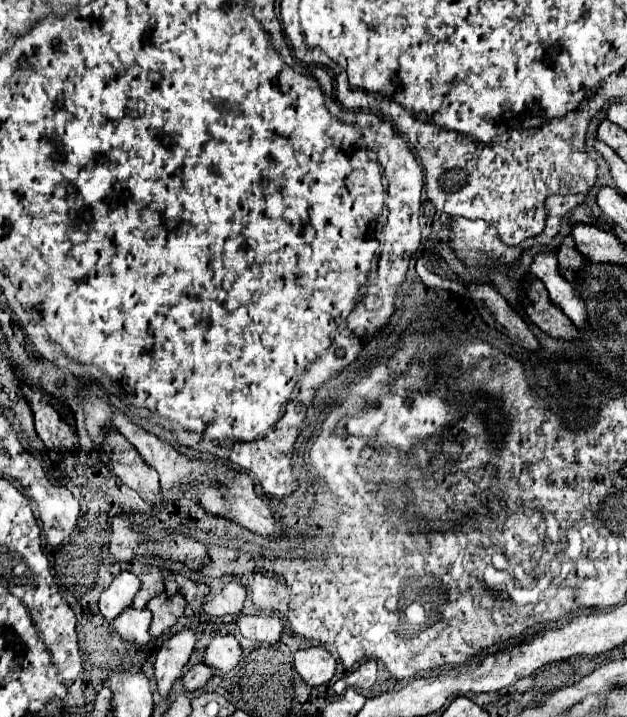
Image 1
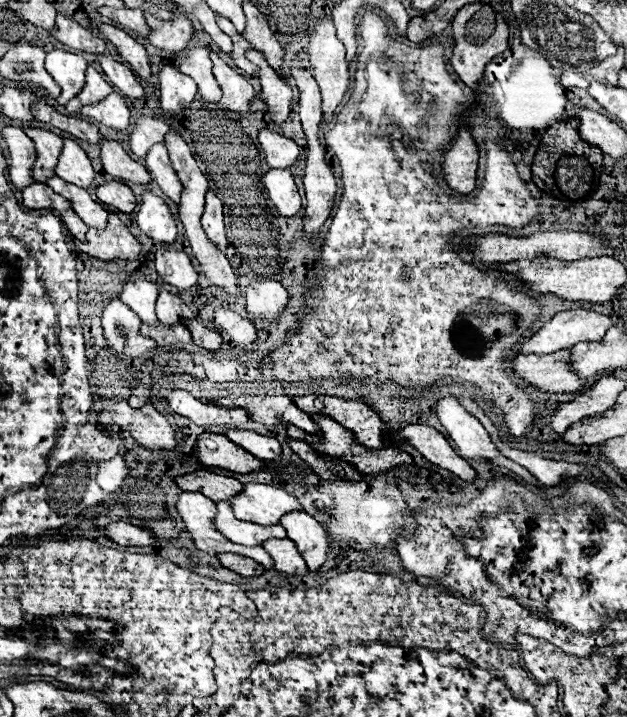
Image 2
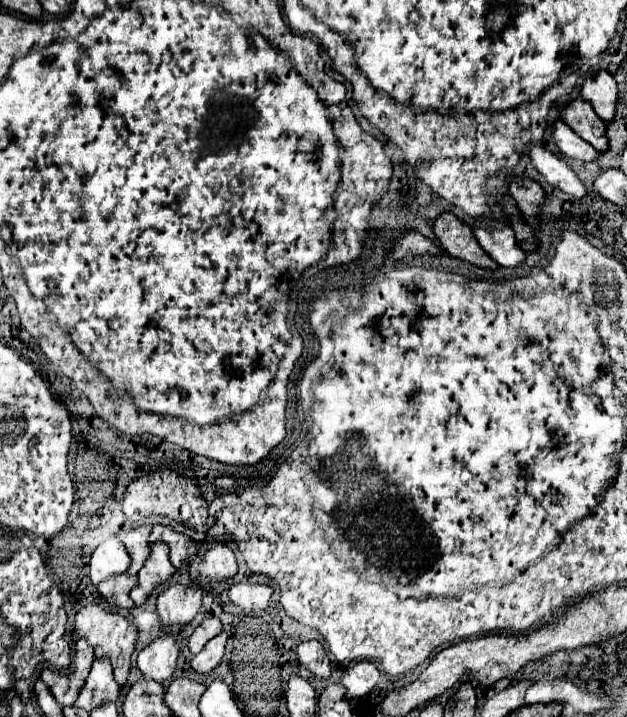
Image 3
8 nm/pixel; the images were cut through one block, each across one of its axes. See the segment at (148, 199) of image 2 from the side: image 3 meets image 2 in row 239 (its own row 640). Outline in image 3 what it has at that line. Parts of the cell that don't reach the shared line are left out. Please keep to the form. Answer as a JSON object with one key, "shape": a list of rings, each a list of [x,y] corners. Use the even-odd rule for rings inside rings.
{"shape":[[[166,632],[158,638],[154,638],[146,648],[138,654],[138,668],[144,674],[144,678],[152,678],[156,682],[166,682],[172,678],[172,672],[176,668],[178,660],[178,644],[176,638]]]}

